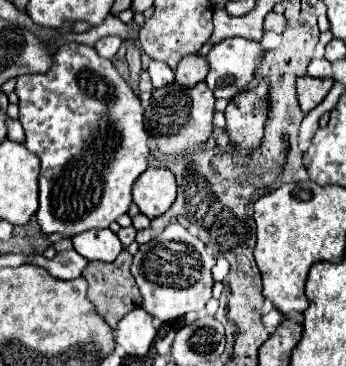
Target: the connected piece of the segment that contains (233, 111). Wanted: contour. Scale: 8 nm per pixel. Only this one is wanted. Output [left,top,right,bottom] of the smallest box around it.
[226,78,270,166]

